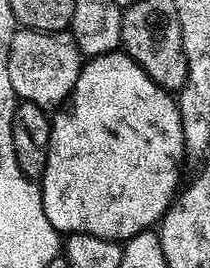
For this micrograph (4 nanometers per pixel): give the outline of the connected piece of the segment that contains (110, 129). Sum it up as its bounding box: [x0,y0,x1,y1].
[39,50,187,242]

